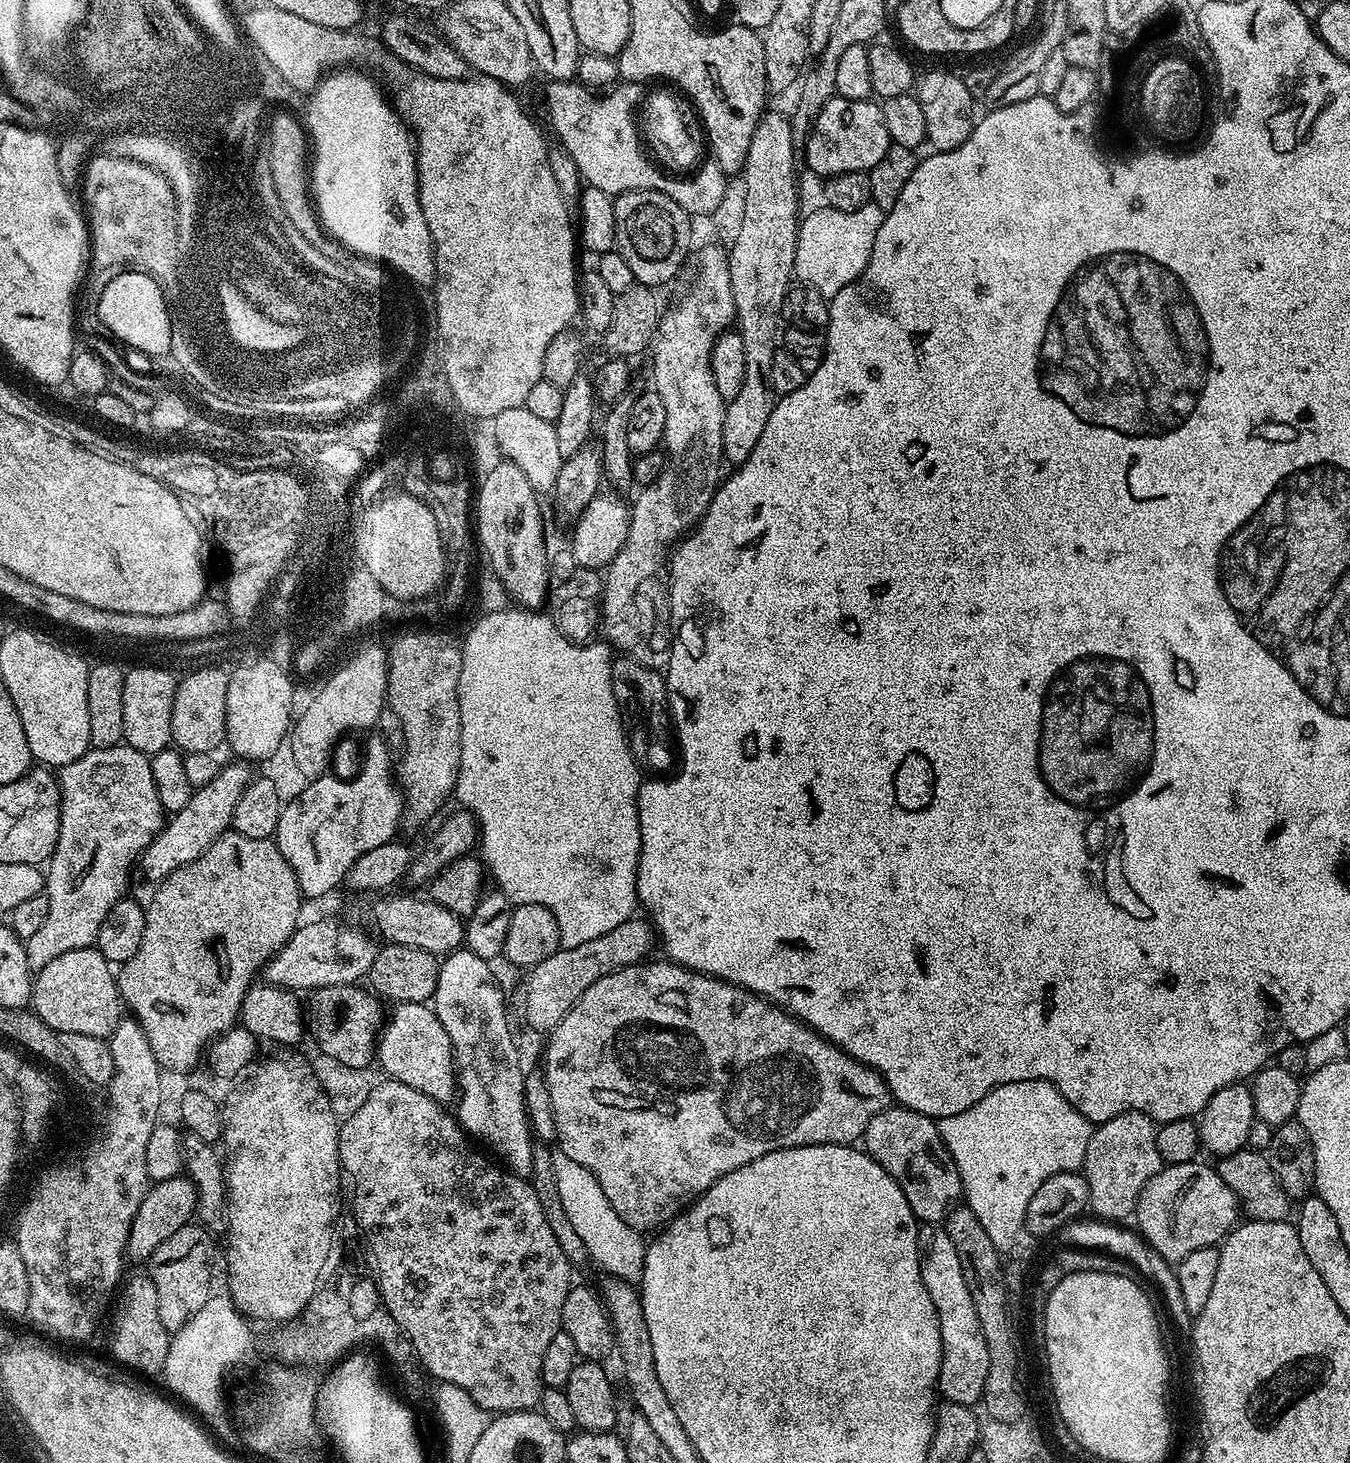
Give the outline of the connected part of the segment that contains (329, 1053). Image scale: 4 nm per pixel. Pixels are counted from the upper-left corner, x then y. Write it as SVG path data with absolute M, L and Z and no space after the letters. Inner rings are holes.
M354 984L317 988L306 1000L306 1028L329 1060L364 1064L377 1055L378 1041L386 1023L386 1008L371 991Z

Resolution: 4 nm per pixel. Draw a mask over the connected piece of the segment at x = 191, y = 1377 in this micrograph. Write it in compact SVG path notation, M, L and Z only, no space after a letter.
M213 1294L196 1317L169 1339L162 1377L165 1386L173 1392L171 1395L181 1396L193 1413L214 1415L224 1404L224 1379L228 1371L242 1363L252 1348L251 1327L253 1325L232 1304L231 1296Z

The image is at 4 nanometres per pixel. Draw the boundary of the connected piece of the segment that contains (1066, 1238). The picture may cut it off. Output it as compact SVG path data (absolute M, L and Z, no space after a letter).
M1078 1218L1074 1221L1069 1221L1058 1234L1058 1238L1062 1240L1060 1242L1067 1247L1082 1248L1088 1251L1105 1251L1108 1255L1116 1256L1120 1260L1124 1260L1134 1266L1141 1277L1144 1276L1154 1282L1162 1290L1162 1296L1175 1326L1184 1333L1184 1336L1189 1335L1194 1318L1186 1310L1186 1302L1183 1301L1182 1290L1179 1289L1175 1267L1149 1246L1147 1241L1137 1231L1133 1229L1130 1229L1130 1231L1124 1228L1126 1226L1102 1221L1098 1218L1084 1219Z

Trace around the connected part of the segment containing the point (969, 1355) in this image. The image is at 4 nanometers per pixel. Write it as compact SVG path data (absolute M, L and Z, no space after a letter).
M924 1224L920 1229L920 1273L934 1302L938 1330L942 1334L938 1367L938 1392L949 1404L976 1406L984 1399L986 1374L990 1374L990 1350L986 1350L986 1338L978 1326L978 1314L970 1298L970 1286L962 1274L962 1262L950 1242L943 1226Z

